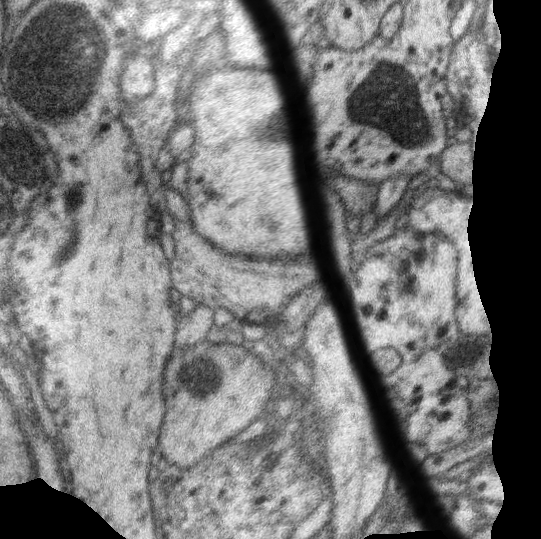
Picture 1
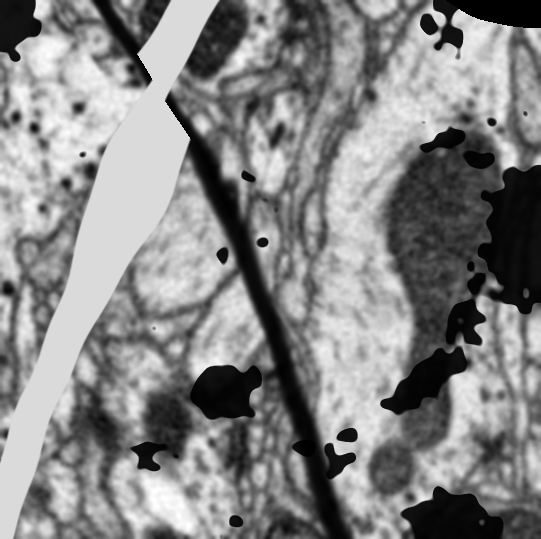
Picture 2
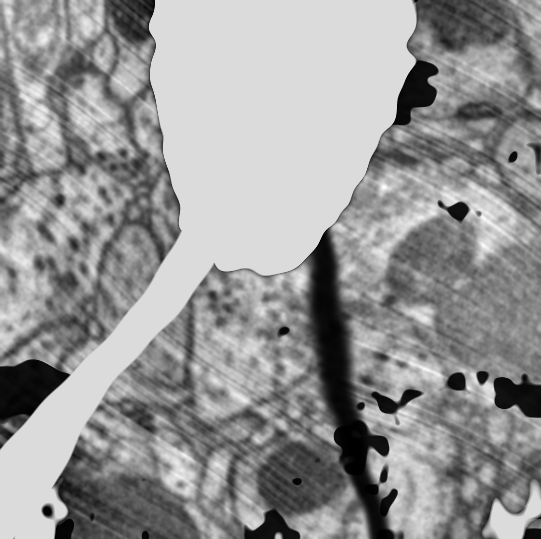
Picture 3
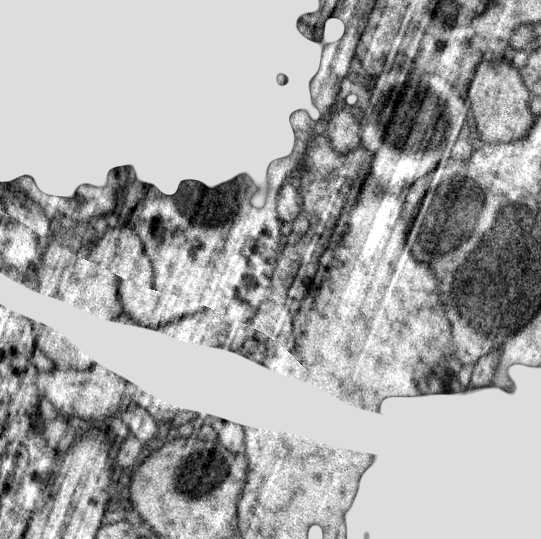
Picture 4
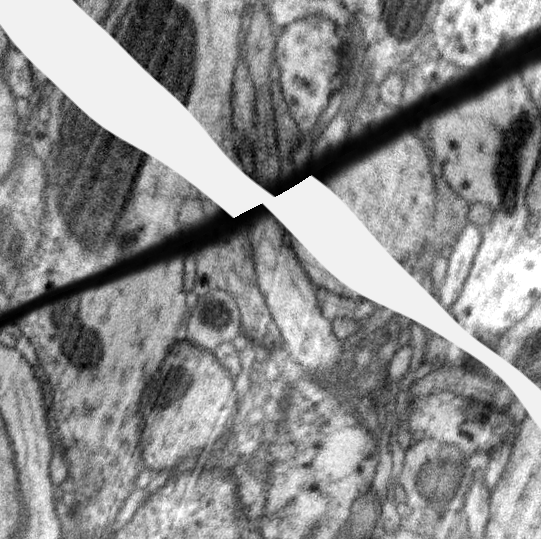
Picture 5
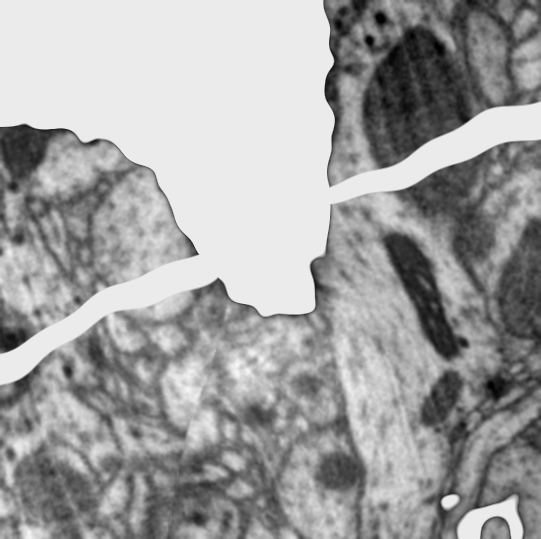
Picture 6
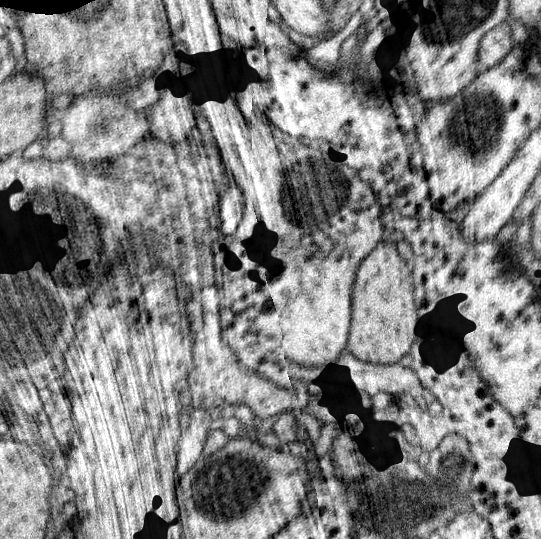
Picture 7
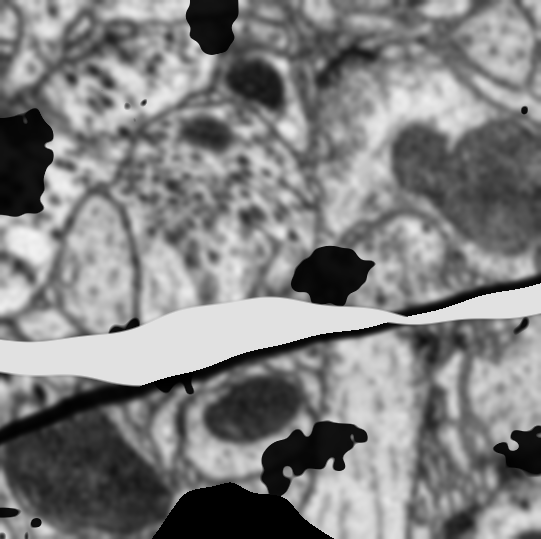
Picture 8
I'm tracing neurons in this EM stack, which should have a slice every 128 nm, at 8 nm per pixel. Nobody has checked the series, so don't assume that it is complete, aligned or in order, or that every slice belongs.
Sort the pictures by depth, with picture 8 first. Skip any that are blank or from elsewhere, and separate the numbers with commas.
8, 3, 7, 4, 1, 6, 5, 2

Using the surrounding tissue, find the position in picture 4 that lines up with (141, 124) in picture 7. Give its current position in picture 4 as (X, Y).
(379, 132)

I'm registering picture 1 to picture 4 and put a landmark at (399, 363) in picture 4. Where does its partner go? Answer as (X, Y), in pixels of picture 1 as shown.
(66, 285)

